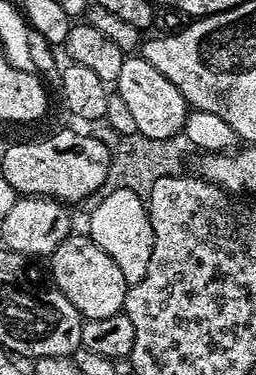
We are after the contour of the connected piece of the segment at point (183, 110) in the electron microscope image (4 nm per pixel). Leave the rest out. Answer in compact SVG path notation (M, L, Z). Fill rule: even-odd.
M129 54L122 61L122 69L114 82L114 91L130 108L137 135L168 139L183 132L190 110L187 101L182 97L182 93L178 93L178 88L173 83L166 81L166 77L162 77L162 73L158 73L158 69L154 69L154 65L150 65L150 61L146 61L139 54Z

